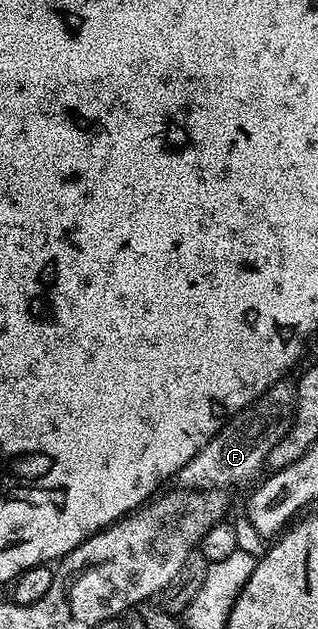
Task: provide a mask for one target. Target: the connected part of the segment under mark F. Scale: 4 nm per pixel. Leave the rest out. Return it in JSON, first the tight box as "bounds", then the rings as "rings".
{"bounds":[176,382,295,489],"rings":[[[292,382],[272,383],[244,411],[222,422],[215,437],[211,437],[211,441],[207,441],[207,445],[203,445],[203,449],[199,449],[199,453],[178,472],[176,482],[181,482],[178,484],[185,489],[230,489],[240,483],[252,484],[262,474],[261,466],[266,466],[271,449],[289,431],[293,423],[294,402],[295,387]]]}

